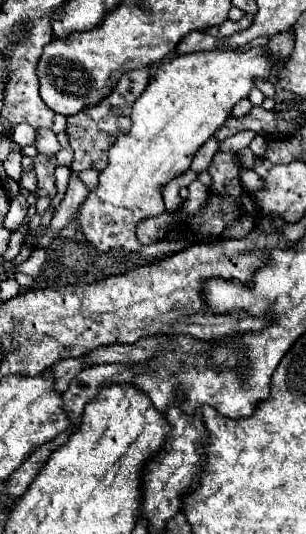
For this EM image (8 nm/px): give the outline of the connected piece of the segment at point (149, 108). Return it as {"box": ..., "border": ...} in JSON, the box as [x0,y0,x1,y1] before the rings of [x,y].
{"box":[78,48,272,258],"border":[[[216,48],[164,62],[134,102],[130,132],[118,134],[108,152],[108,166],[98,176],[96,190],[86,196],[78,210],[78,224],[88,244],[98,254],[128,250],[140,252],[144,258],[158,258],[191,245],[187,237],[172,231],[161,241],[142,246],[136,240],[136,226],[146,218],[166,212],[162,188],[190,168],[198,148],[226,122],[232,106],[248,98],[254,86],[252,78],[268,78],[270,72],[272,60],[264,48],[246,52]]]}

